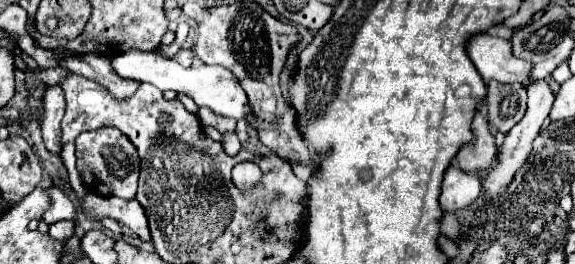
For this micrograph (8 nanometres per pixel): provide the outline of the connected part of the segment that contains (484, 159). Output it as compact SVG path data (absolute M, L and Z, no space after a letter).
M476 112L476 116L474 116L472 132L474 132L474 144L466 146L456 156L456 166L464 172L470 172L470 174L486 170L498 154L498 148L494 144L494 136L490 132L488 120L484 120L480 112Z

